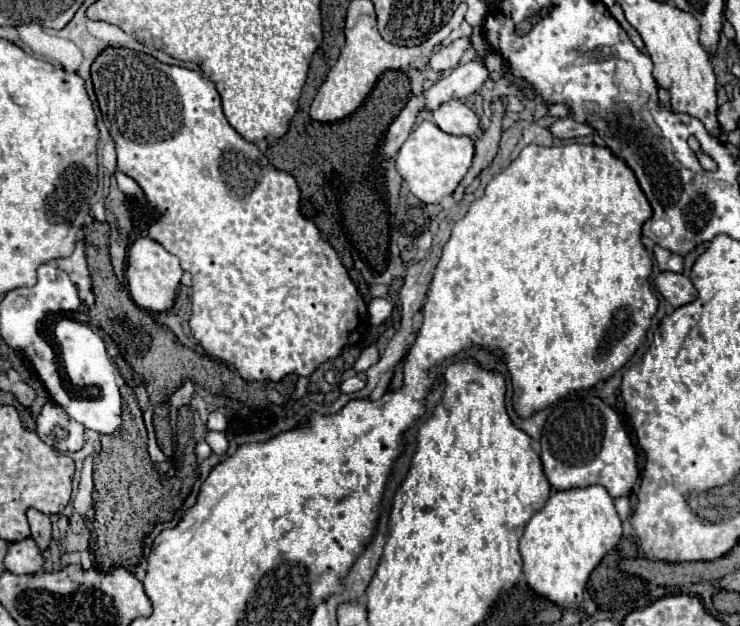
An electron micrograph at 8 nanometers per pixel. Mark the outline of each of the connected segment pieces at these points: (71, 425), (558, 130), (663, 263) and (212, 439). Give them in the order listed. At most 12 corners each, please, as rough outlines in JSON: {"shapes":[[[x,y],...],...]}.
{"shapes":[[[52,401],[36,419],[36,433],[62,453],[84,447],[84,425]],[[574,117],[558,119],[550,131],[562,139],[592,135],[588,123]],[[654,247],[654,257],[658,261],[660,271],[668,271],[668,261],[672,259],[672,253]],[[208,431],[206,443],[216,455],[228,451],[228,439],[224,433]]]}

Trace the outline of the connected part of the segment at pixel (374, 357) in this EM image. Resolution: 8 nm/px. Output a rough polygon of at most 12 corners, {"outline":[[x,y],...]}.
{"outline":[[376,345],[362,351],[354,363],[356,373],[368,371],[378,361]]}

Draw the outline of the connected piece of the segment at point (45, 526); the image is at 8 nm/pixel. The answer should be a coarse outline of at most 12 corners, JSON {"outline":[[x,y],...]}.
{"outline":[[30,509],[28,523],[40,551],[52,541],[50,517]]}

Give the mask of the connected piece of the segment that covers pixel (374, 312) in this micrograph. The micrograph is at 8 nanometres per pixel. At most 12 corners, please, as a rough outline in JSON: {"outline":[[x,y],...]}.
{"outline":[[376,297],[368,303],[372,325],[384,323],[392,313],[386,299]]}

